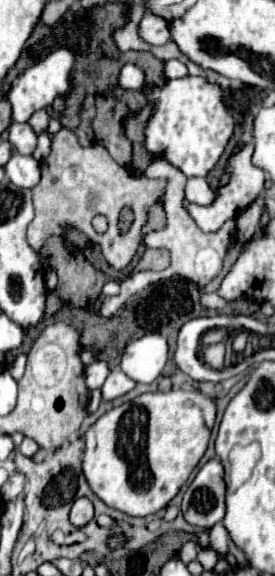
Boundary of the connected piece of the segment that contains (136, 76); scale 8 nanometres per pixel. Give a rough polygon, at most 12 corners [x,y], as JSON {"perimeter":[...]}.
{"perimeter":[[133,63],[119,73],[121,89],[143,89],[145,75]]}

